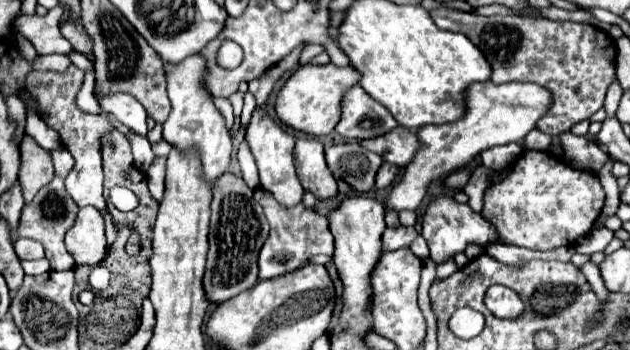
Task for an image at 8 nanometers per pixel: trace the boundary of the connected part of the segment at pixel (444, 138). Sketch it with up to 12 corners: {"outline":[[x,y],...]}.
{"outline":[[473,83],[459,123],[423,145],[387,207],[417,209],[431,181],[483,149],[521,143],[549,111],[537,83]]}

